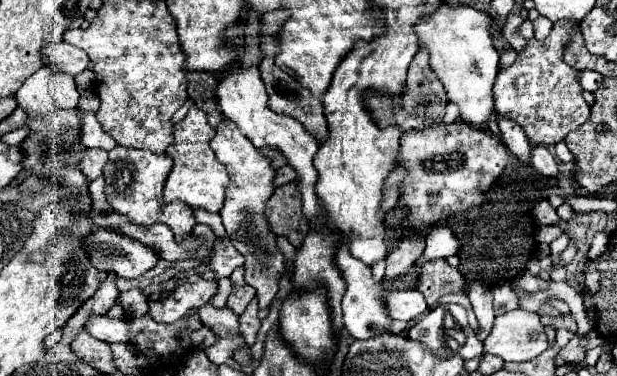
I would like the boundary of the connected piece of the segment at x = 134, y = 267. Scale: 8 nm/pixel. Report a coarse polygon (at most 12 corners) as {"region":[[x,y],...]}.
{"region":[[94,229],[84,245],[96,269],[136,279],[160,261],[154,249]]}

